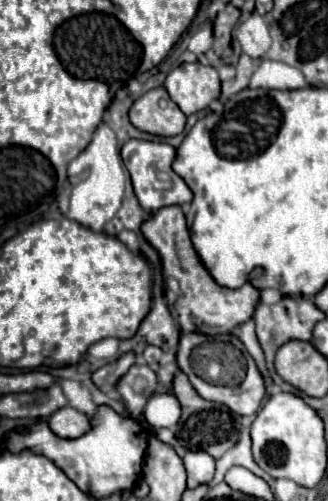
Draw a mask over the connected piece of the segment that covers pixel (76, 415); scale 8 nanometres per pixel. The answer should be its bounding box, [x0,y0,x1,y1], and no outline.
[48,406,90,438]

